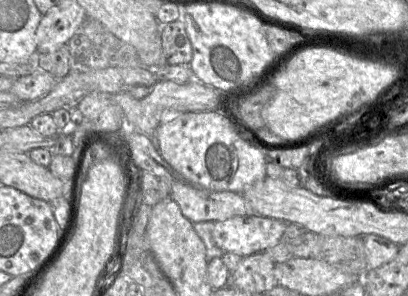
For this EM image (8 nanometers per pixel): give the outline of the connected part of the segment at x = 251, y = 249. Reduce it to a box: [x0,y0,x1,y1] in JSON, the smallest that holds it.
[212,214,286,257]

